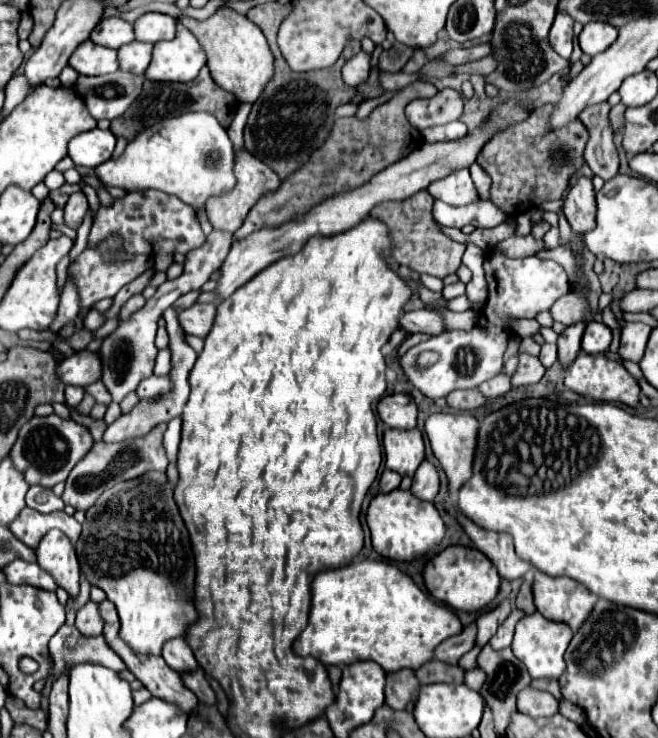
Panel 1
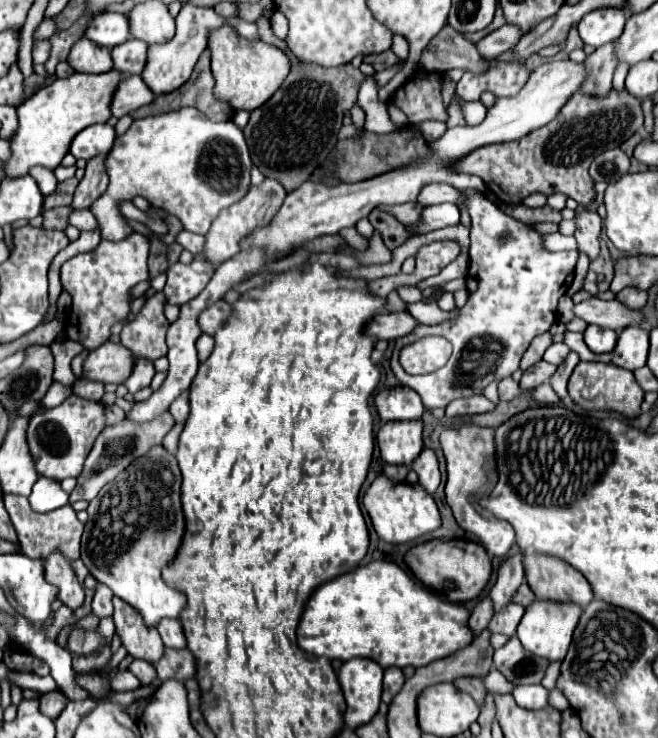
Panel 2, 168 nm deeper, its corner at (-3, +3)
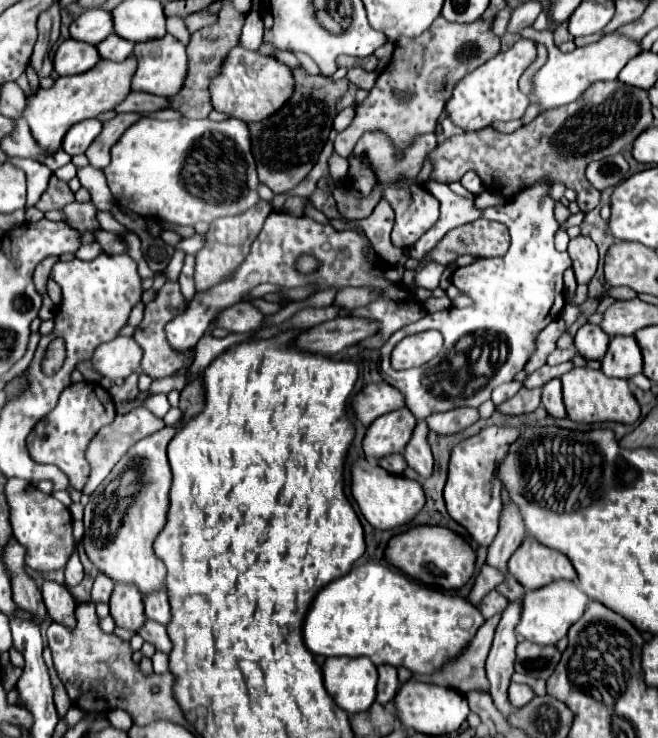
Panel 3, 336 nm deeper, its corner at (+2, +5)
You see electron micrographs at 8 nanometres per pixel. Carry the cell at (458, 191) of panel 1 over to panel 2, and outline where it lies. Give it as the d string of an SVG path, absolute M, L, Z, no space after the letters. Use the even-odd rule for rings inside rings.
M459 190L461 192L461 204L467 208L471 216L471 248L469 248L469 274L467 274L467 290L469 290L469 300L461 308L459 316L451 322L443 322L437 326L425 326L419 324L411 334L397 338L395 350L391 356L391 368L397 376L397 380L403 386L413 388L423 404L427 408L445 408L451 400L455 398L467 398L473 394L481 394L485 386L495 380L495 378L507 378L519 368L519 360L531 340L537 334L543 334L549 330L549 326L557 320L557 300L569 290L573 282L573 272L575 272L575 262L577 262L577 252L547 252L541 246L541 236L529 228L529 224L523 224L505 212L501 212L491 200L481 190ZM425 336L443 336L453 344L453 356L445 364L445 368L439 368L437 372L423 374L423 376L409 376L403 366L399 364L399 352L407 344L417 342L419 338Z

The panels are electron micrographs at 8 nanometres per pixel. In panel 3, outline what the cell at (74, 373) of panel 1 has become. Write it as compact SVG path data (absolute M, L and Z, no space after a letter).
M118 336L106 344L100 344L92 356L92 366L110 380L128 378L140 370L142 348L134 338Z

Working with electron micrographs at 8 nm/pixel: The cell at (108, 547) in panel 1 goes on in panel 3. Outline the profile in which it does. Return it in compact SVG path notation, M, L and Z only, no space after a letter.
M162 428L152 436L146 436L140 442L136 442L130 448L130 452L114 466L110 476L96 488L96 492L90 494L90 502L86 504L86 510L84 510L84 526L86 526L84 550L88 558L94 562L94 566L100 572L110 576L112 580L136 584L144 596L154 590L162 590L166 580L166 566L162 566L162 560L154 556L152 544L166 524L168 492L172 484L172 472L166 458L166 448L176 432L178 432L176 428Z

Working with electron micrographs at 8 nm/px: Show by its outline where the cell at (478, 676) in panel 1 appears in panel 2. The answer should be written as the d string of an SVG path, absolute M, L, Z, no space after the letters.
M491 669L487 676L483 678L483 683L490 693L507 694L512 693L516 688L515 684L511 686L511 682L496 669Z

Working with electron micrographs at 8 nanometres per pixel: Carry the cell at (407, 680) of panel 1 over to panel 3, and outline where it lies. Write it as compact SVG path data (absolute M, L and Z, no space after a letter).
M388 664L378 666L378 696L376 696L376 700L382 706L386 706L396 696L396 690L398 690L396 668L388 666Z

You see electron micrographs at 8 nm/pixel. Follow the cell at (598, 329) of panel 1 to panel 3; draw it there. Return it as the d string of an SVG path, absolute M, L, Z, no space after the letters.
M596 324L582 326L574 336L574 346L578 354L586 360L600 360L608 350L608 342L610 338Z

